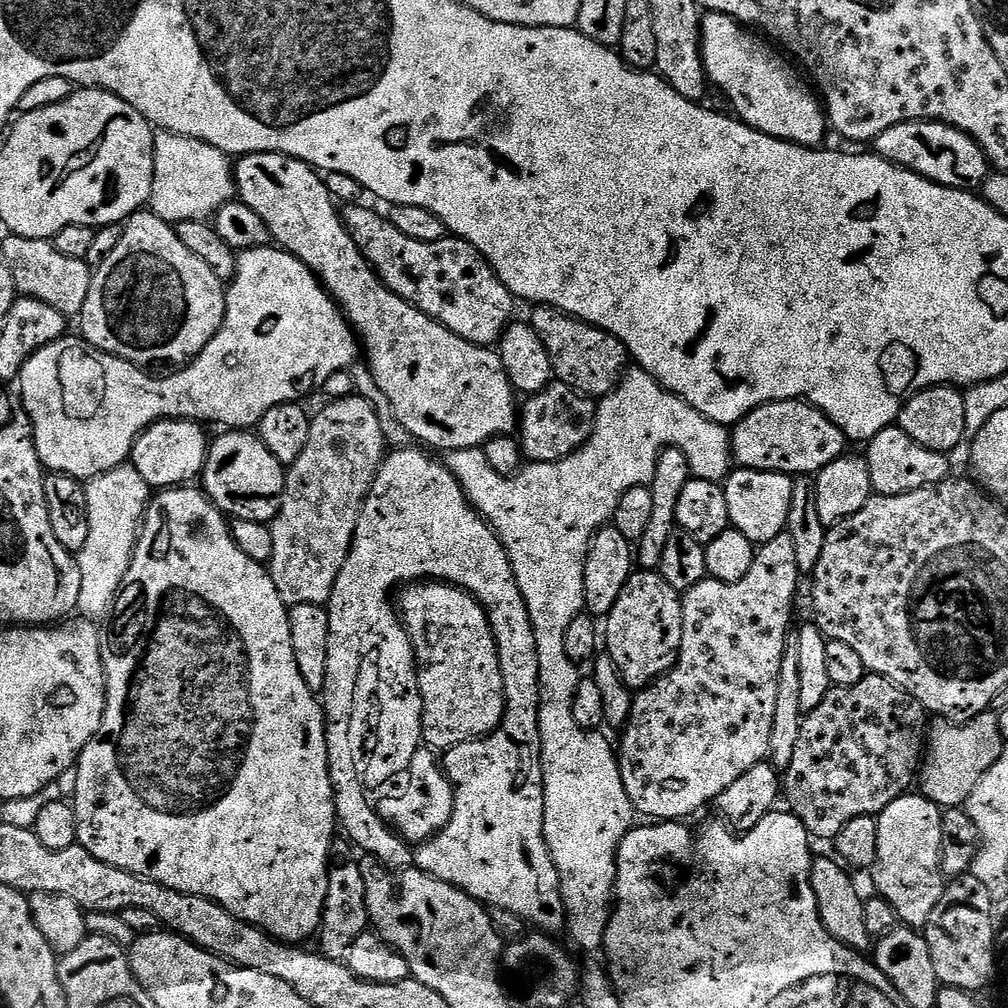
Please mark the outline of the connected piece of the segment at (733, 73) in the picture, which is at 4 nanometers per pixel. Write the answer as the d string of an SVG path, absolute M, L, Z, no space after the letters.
M709 12L703 17L700 39L704 53L704 71L708 73L709 81L724 91L725 98L732 103L731 111L739 119L762 134L791 144L801 144L804 148L820 148L823 145L824 131L827 133L830 128L823 103L807 83L804 85L800 81L801 73L763 35L745 28L743 24L739 24L726 14Z

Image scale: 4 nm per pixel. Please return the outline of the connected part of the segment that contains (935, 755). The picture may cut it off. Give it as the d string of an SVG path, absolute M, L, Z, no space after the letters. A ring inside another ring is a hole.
M995 711L978 714L965 724L933 719L926 733L926 747L918 773L919 795L934 802L941 810L964 808L970 794L974 794L974 786L978 786L978 782L982 782L982 774L998 762L1005 746L1006 737L1002 734L1000 717Z

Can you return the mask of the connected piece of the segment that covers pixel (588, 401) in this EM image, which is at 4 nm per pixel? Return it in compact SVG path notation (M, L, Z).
M559 382L547 384L541 392L527 397L518 412L518 439L525 461L557 464L562 458L578 451L594 430L596 406L597 401L593 397L581 396L570 386Z

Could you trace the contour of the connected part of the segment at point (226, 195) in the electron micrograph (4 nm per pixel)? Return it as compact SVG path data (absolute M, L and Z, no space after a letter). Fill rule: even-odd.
M163 130L155 133L155 170L150 211L173 226L191 220L211 221L217 210L233 203L234 168L228 154L198 139Z

